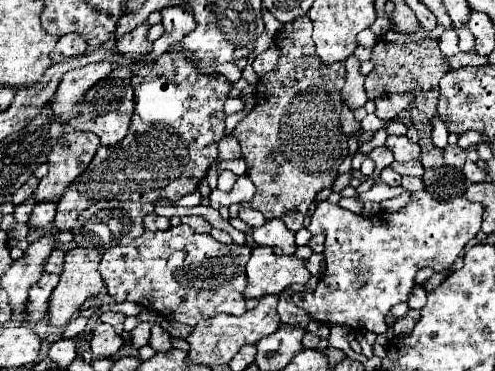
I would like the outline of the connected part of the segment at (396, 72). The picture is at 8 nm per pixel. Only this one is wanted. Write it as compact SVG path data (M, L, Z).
M387 31L377 39L377 43L373 47L371 63L373 63L373 71L365 79L365 89L367 89L369 99L377 99L383 93L411 91L417 97L415 107L421 113L425 113L427 119L431 119L435 115L437 99L439 99L439 79L451 69L437 47L437 41L429 39L427 33L423 33L423 31L413 33L413 35Z

